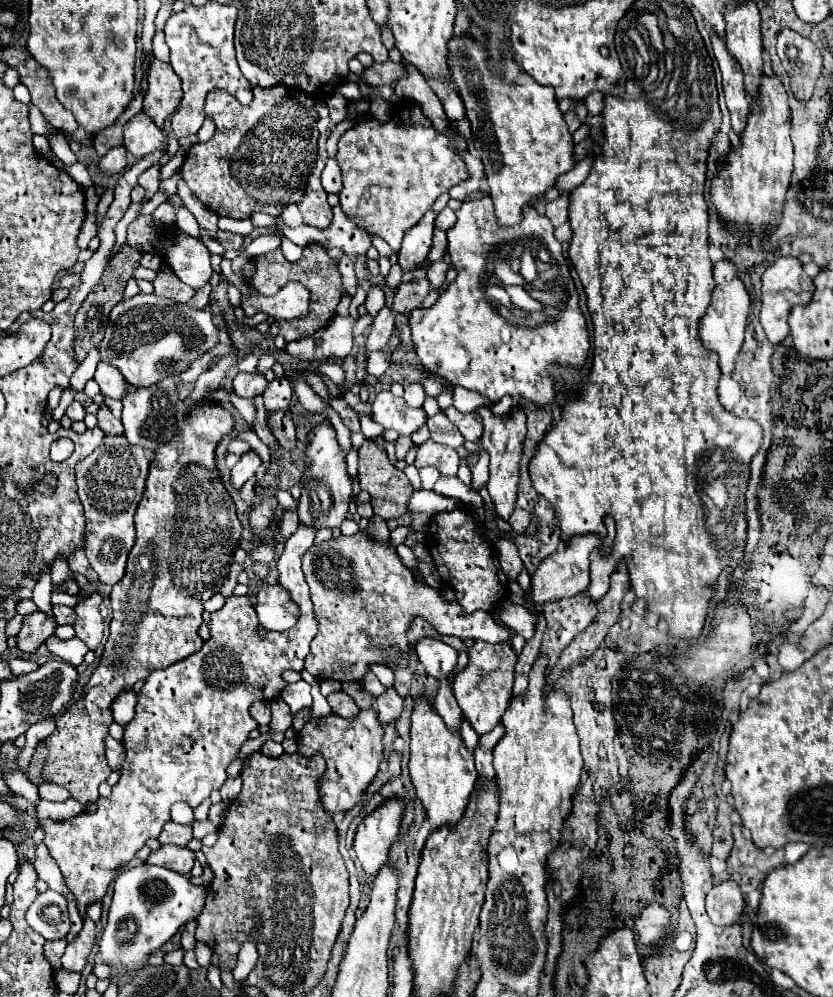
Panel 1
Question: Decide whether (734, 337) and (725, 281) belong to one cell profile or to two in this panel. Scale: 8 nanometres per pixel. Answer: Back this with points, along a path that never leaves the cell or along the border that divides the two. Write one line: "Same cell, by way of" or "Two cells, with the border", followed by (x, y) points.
Same cell, by way of (738, 309)

